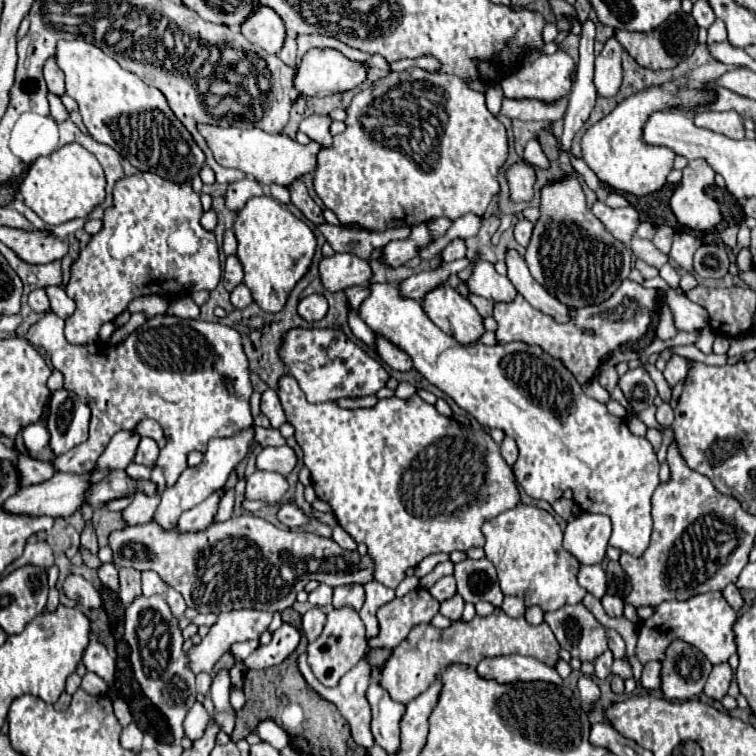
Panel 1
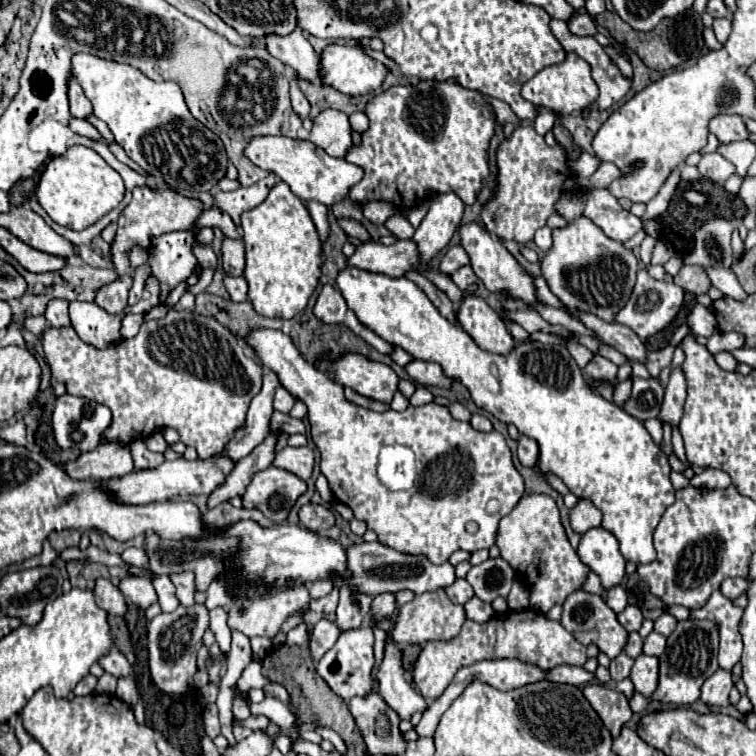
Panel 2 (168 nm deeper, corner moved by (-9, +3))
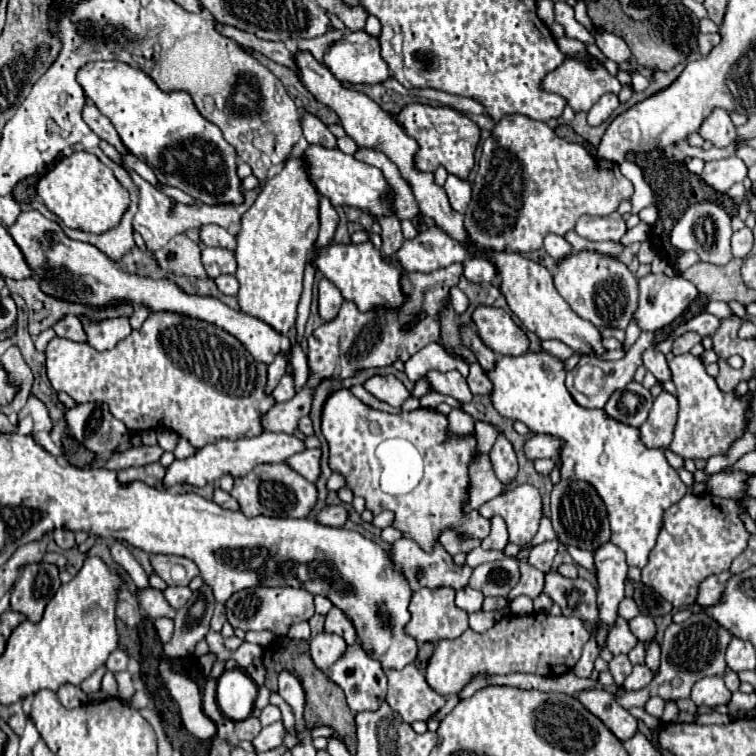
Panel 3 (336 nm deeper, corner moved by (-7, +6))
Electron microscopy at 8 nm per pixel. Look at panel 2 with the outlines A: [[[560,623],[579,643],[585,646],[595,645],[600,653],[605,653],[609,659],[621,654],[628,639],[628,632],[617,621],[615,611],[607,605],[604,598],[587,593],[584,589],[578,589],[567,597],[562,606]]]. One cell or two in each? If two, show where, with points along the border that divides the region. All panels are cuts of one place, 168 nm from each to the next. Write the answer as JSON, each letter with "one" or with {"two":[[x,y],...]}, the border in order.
{"A":"one"}

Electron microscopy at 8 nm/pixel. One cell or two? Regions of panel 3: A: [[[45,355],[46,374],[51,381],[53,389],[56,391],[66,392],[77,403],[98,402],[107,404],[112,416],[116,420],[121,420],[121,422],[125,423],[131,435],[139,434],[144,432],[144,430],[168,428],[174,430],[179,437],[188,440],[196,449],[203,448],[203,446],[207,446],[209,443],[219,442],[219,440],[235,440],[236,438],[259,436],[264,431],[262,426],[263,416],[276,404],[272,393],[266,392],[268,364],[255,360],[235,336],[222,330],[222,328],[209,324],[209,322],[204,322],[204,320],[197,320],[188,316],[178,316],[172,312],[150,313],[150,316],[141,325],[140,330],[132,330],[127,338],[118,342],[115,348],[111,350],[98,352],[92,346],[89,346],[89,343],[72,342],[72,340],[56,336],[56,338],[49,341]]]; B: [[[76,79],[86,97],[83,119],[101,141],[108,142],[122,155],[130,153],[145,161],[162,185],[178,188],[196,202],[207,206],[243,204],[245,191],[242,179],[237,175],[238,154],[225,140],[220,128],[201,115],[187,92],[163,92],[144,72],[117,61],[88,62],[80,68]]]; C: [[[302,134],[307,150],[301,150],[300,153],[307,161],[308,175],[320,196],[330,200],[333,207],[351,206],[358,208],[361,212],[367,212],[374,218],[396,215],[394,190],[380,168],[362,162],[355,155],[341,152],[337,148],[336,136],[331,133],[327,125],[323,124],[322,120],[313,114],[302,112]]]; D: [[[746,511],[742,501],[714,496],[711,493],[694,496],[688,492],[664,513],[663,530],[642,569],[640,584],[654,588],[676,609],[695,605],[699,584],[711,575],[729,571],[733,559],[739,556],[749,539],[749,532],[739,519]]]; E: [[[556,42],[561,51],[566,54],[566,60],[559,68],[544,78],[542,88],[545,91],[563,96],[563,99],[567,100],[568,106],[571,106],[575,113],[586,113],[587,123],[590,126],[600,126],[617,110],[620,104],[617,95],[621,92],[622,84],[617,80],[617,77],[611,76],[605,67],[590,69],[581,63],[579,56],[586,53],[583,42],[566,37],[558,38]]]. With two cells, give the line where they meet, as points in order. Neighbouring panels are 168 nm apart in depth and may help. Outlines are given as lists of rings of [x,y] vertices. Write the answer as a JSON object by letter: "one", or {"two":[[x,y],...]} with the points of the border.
{"A":"one","B":{"two":[[86,99],[110,121],[129,152]]},"C":{"two":[[307,145],[317,144],[328,148],[336,148]]},"D":"one","E":{"two":[[616,95],[614,93],[605,93],[586,113]]}}

